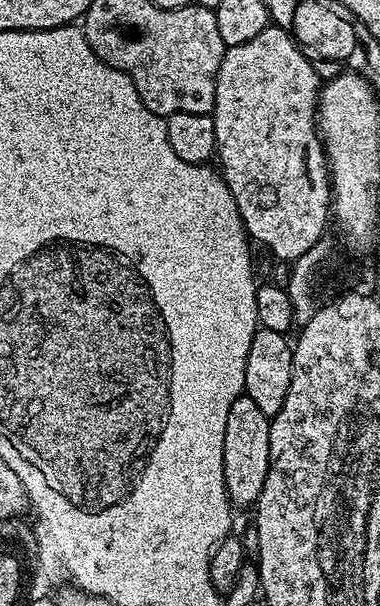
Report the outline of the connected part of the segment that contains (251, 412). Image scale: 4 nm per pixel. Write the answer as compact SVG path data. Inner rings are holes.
M239 396L235 403L231 403L231 411L227 414L227 431L223 435L223 479L227 495L234 506L252 506L263 491L263 483L269 470L270 420L247 396Z

